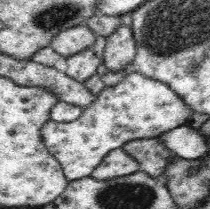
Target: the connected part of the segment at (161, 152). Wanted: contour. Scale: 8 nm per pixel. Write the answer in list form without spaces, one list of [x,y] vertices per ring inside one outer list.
[[[159,137],[133,140],[133,142],[127,142],[123,149],[135,157],[139,163],[139,170],[162,181],[169,164],[179,157]]]

